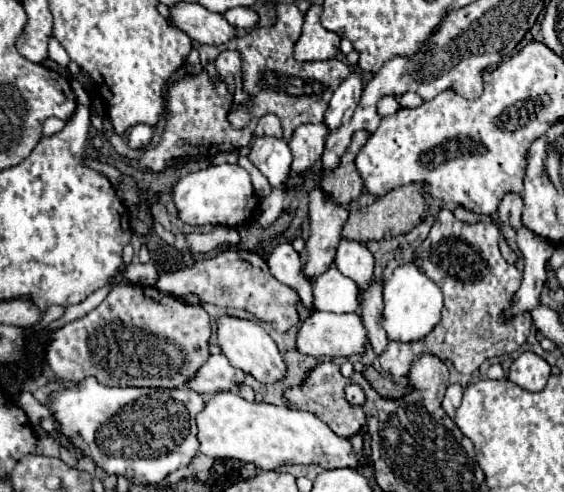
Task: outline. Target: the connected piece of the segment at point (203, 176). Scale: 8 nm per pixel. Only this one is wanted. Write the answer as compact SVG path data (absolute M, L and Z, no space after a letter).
M209 165L207 169L187 173L173 187L173 203L179 211L179 219L189 225L223 225L239 227L257 217L259 197L255 195L251 175L239 165Z

